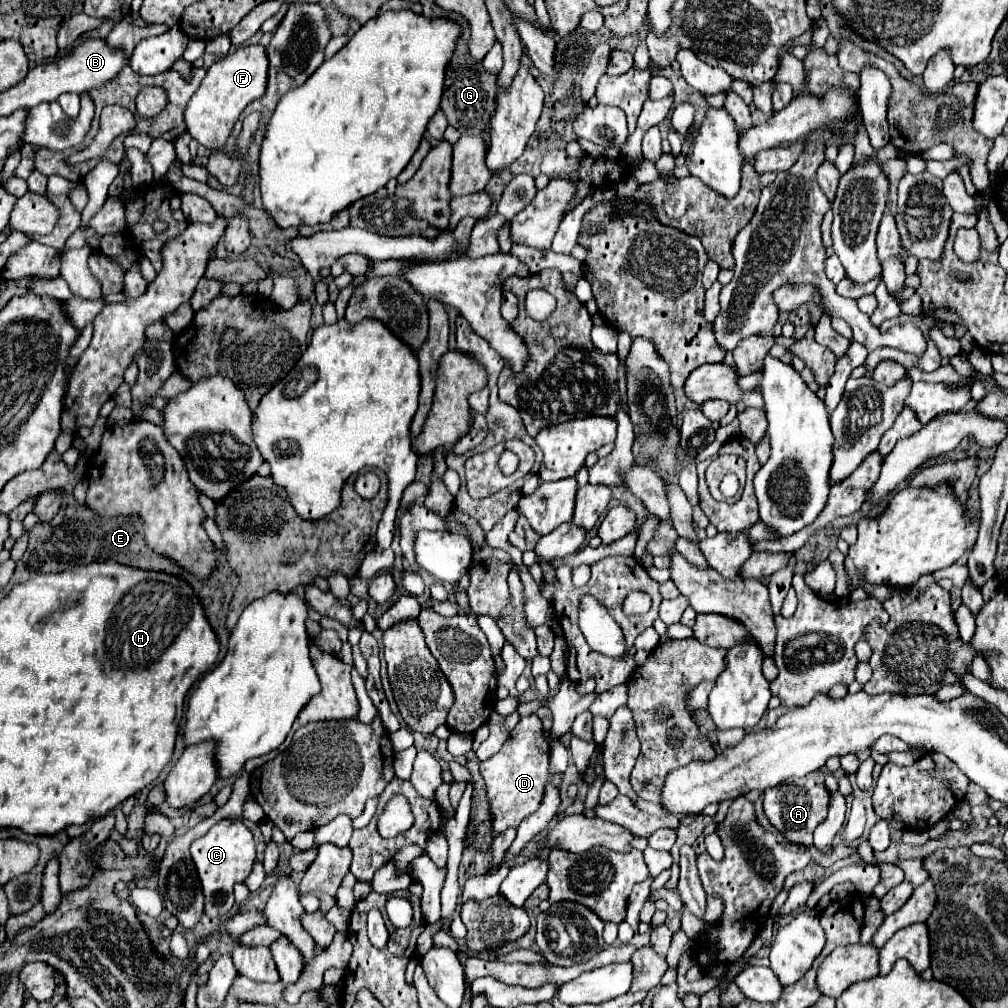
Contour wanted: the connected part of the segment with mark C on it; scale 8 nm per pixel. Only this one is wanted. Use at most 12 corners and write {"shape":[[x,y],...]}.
{"shape":[[221,820],[191,844],[213,920],[233,908],[233,884],[255,862],[251,830]]}

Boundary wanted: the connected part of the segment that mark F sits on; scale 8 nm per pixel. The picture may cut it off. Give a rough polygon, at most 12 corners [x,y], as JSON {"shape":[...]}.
{"shape":[[261,44],[213,62],[185,110],[191,136],[223,150],[265,94]]}

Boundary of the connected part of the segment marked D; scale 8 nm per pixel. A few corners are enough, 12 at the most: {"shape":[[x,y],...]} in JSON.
{"shape":[[537,714],[481,762],[493,836],[537,812],[549,744]]}

